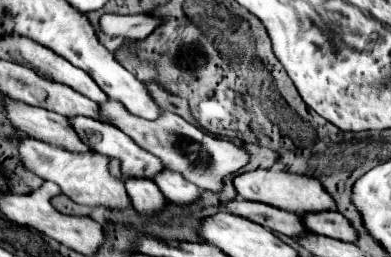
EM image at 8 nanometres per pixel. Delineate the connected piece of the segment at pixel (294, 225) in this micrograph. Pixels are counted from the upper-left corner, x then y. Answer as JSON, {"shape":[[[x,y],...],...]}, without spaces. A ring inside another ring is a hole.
{"shape":[[[230,200],[230,202],[218,204],[218,208],[226,212],[234,212],[236,216],[248,218],[272,232],[280,232],[286,236],[298,236],[306,232],[306,228],[300,222],[300,214],[284,212],[270,204],[260,204],[260,202],[250,202],[250,200]]]}

